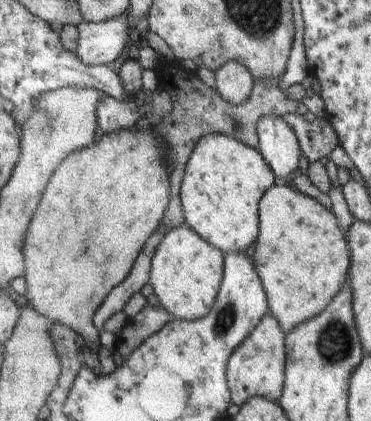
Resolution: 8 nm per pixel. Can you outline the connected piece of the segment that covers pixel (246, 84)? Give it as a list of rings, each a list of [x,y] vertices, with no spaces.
[[[228,61],[215,72],[215,89],[225,101],[239,105],[249,99],[254,78],[242,63]]]

